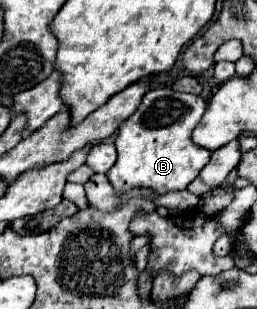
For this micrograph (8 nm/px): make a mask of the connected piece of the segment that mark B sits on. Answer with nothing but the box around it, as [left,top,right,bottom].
[107,86,211,196]

